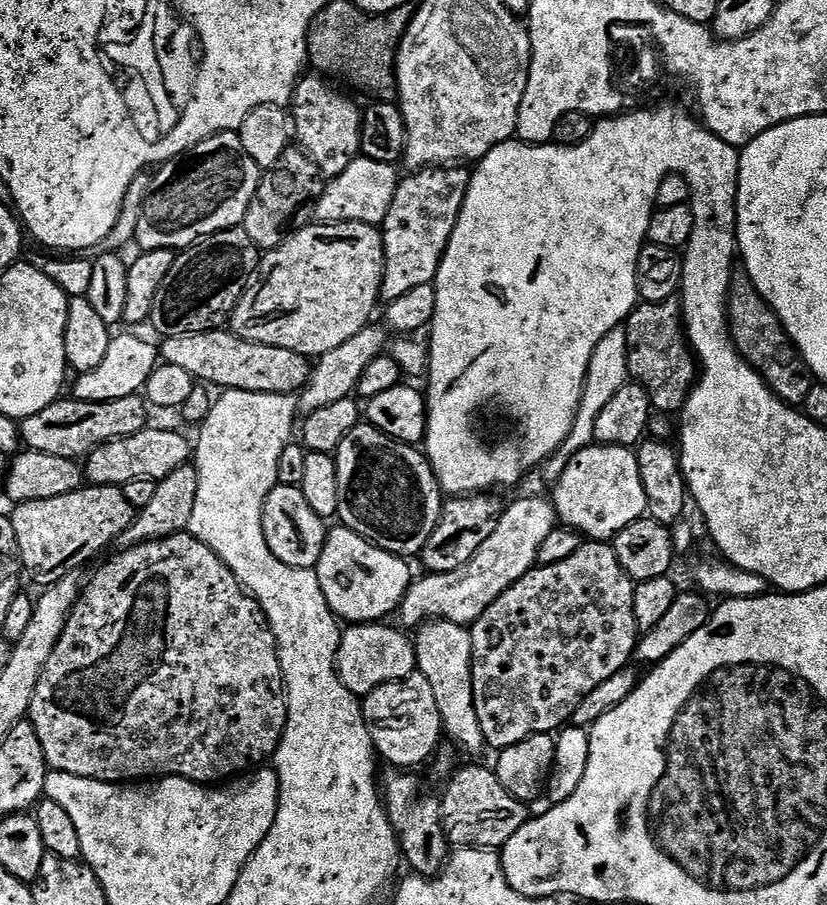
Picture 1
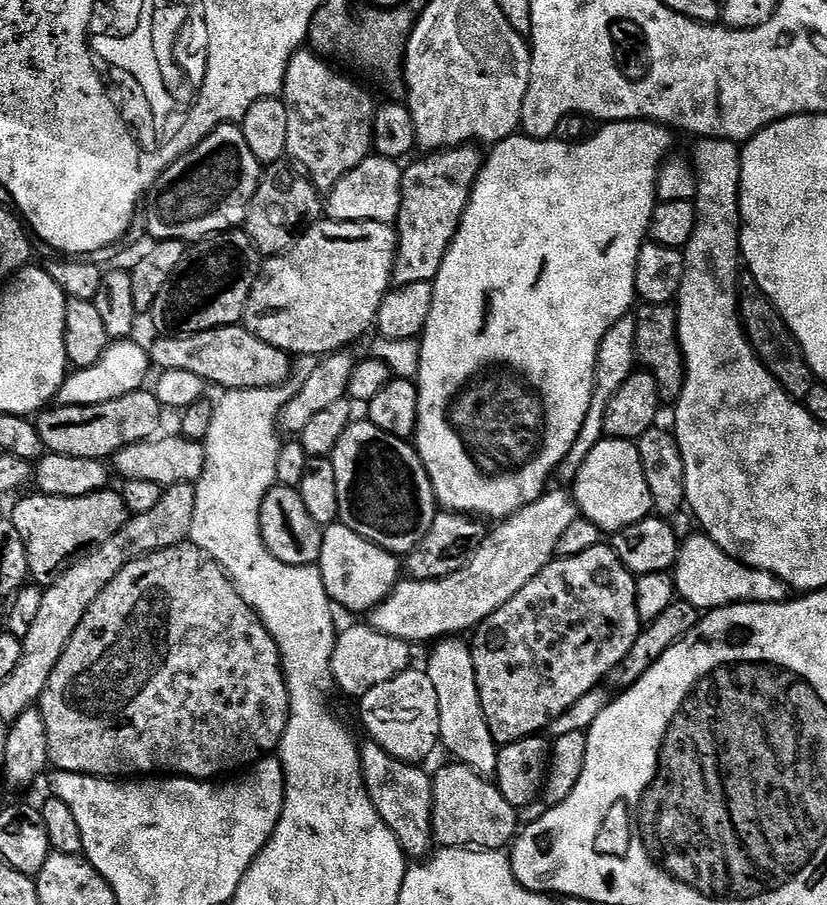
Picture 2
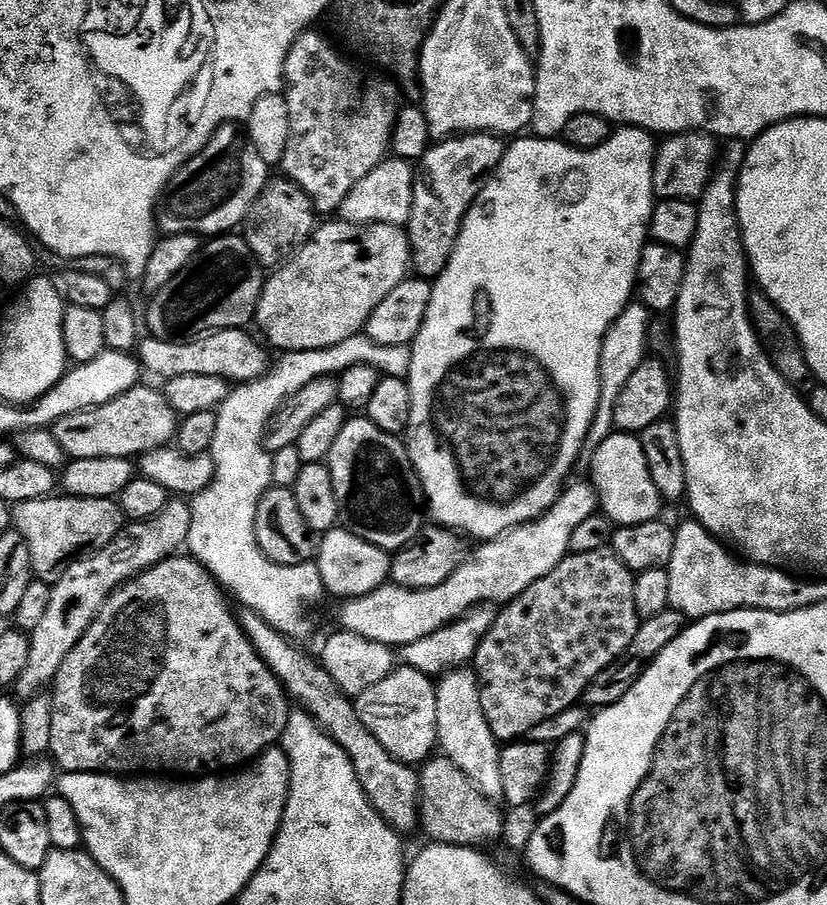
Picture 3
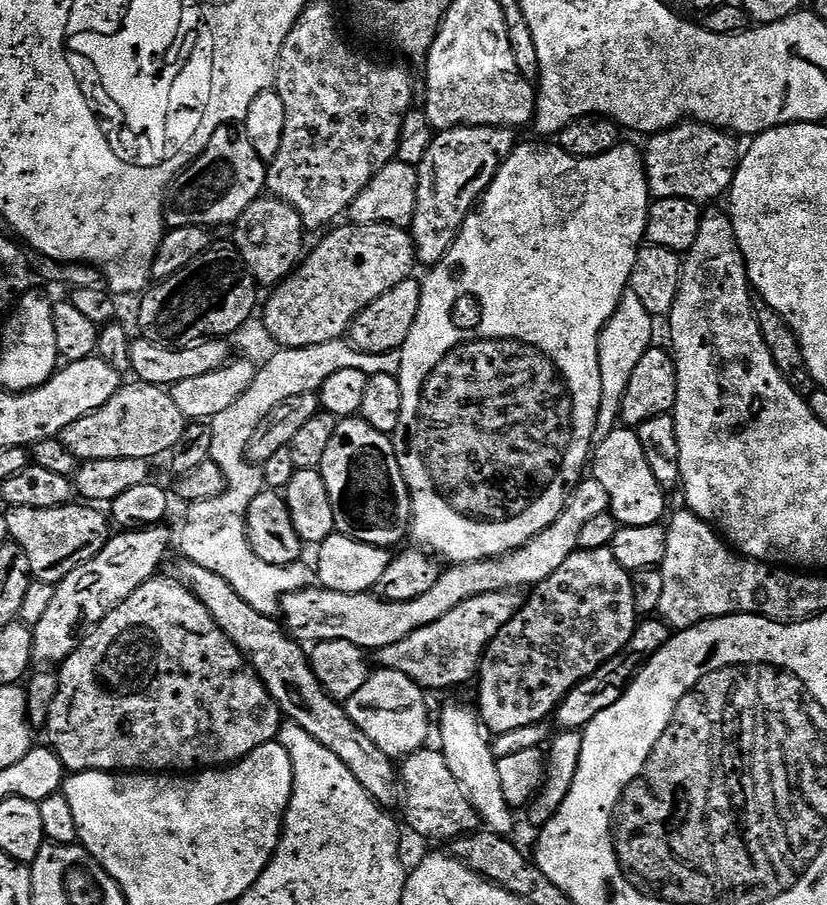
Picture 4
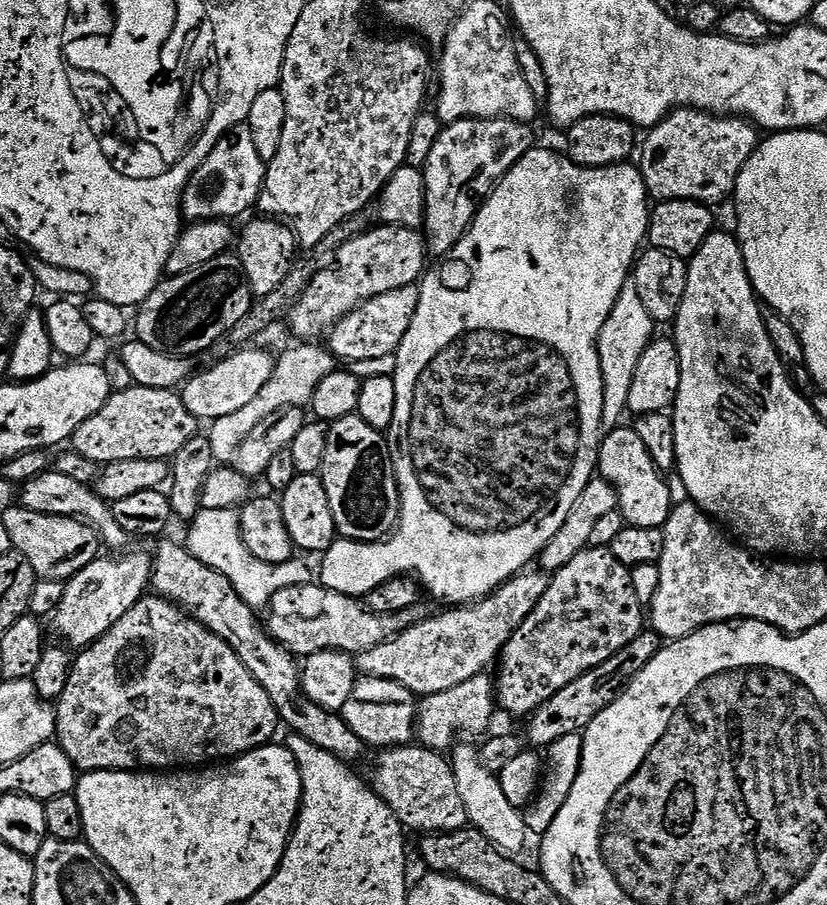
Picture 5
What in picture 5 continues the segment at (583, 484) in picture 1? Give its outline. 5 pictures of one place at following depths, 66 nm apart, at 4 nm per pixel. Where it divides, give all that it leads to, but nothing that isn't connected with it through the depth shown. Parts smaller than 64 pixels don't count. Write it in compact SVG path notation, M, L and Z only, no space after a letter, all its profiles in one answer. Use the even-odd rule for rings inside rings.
M635 427L613 428L600 441L600 463L598 472L603 479L616 487L618 512L624 515L634 528L663 528L674 507L672 492L668 489L665 473L656 467L650 450L646 450L642 438L638 438Z

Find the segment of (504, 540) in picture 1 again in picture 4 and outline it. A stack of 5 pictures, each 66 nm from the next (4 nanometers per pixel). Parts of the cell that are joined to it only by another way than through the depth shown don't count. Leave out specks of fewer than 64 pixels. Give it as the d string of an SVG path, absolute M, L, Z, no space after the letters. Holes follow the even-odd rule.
M594 478L580 481L580 487L572 494L566 510L542 534L507 556L497 556L495 560L479 560L473 564L460 564L441 571L436 586L431 587L422 597L412 601L388 601L367 592L335 592L323 586L309 586L301 592L291 592L282 601L282 623L289 636L305 646L315 646L327 640L350 642L365 650L379 650L402 642L414 630L438 622L454 606L462 606L475 596L491 592L510 592L528 590L542 583L570 554L580 548L582 530L609 511L608 491L602 482ZM316 587L316 588L315 588ZM525 588L525 589L524 589ZM373 648L373 649L372 649Z

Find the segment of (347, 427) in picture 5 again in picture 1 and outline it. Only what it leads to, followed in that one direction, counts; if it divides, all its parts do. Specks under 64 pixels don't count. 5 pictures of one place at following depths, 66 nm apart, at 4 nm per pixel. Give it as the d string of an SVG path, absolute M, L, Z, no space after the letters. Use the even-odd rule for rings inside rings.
M362 422L342 442L335 452L338 466L338 510L336 516L345 528L354 530L361 540L369 541L381 553L392 556L416 556L423 553L434 526L440 520L442 489L436 480L434 470L428 464L428 457L419 447L403 444L378 430L372 424Z

